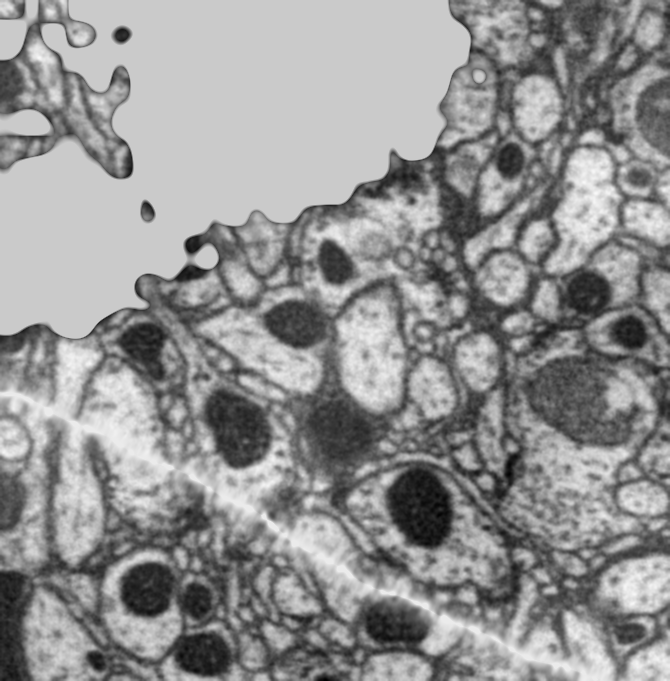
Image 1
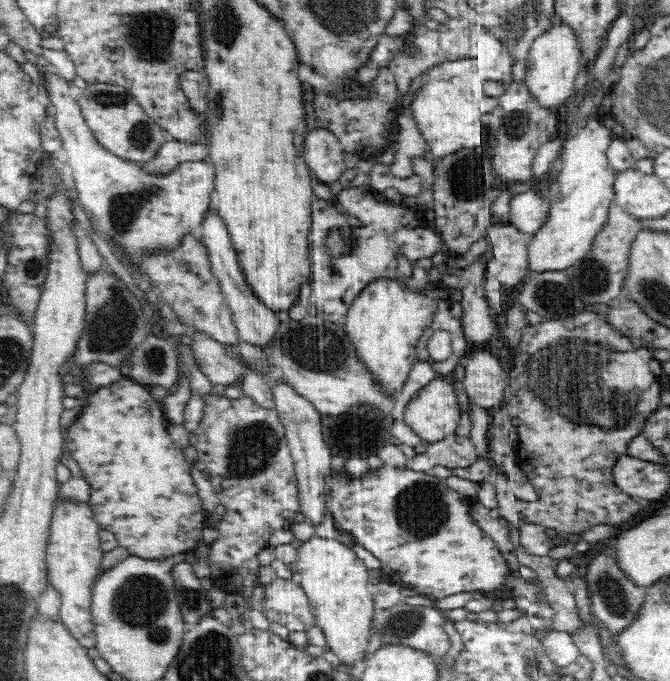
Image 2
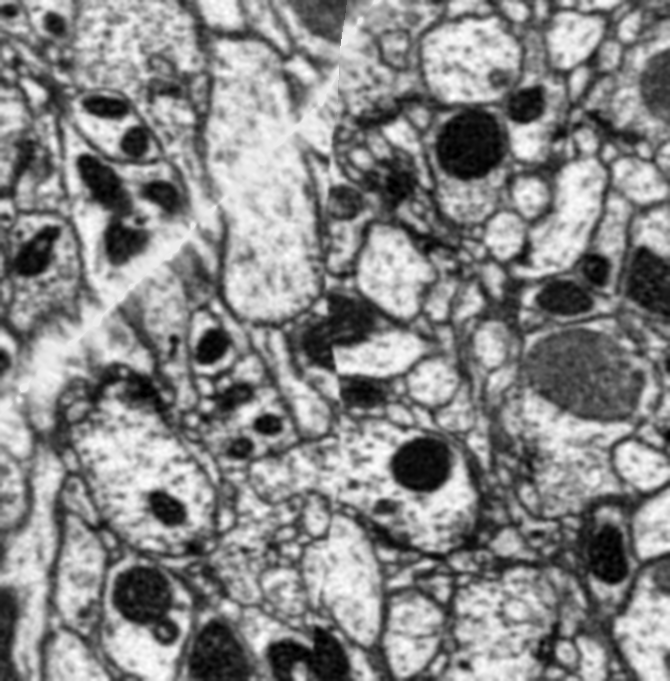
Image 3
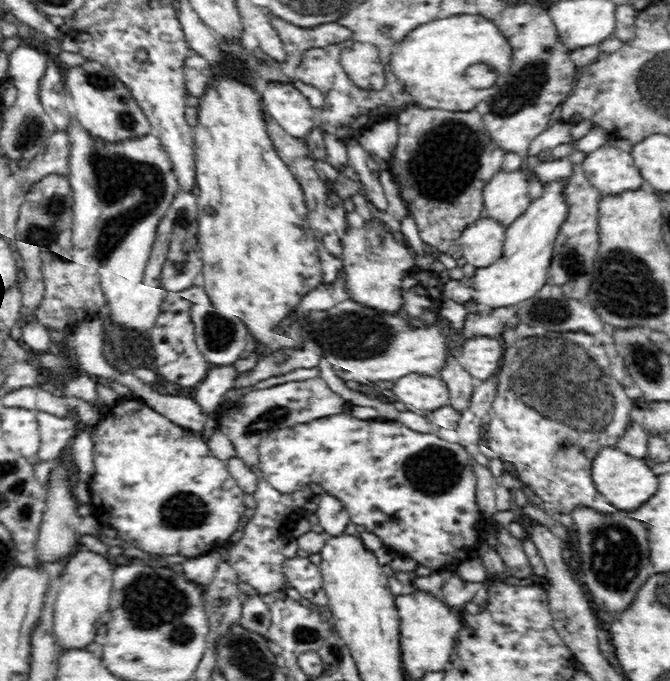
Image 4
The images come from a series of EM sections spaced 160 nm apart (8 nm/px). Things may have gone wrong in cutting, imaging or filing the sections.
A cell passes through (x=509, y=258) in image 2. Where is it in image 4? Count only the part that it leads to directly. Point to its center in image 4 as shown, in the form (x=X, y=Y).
(x=482, y=242)

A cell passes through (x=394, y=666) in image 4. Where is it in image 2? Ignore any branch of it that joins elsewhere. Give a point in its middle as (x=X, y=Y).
(x=336, y=582)

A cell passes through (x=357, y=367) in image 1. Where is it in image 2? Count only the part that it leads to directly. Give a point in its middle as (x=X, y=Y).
(x=386, y=322)

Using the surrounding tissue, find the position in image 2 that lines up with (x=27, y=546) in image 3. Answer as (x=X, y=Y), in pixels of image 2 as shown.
(x=24, y=554)

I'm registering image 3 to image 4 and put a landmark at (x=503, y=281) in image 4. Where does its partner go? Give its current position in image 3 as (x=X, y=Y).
(x=522, y=265)

